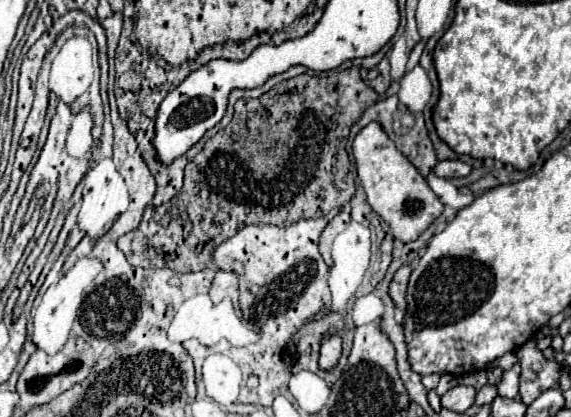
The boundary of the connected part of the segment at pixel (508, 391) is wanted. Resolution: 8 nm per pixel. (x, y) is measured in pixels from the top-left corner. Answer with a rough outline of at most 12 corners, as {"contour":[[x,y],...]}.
{"contour":[[520,366],[504,372],[498,396],[514,400],[518,396]]}

